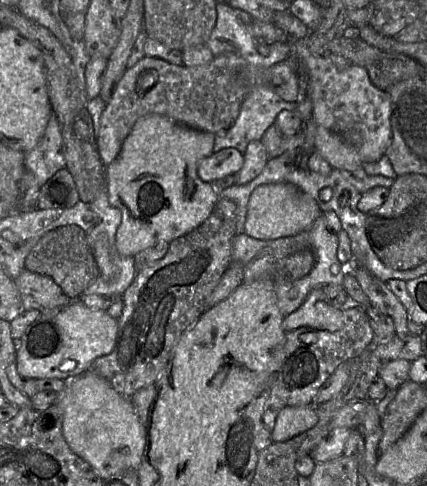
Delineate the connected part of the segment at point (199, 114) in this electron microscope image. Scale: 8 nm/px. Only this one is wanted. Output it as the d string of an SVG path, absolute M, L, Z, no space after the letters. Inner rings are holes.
M232 52L215 56L213 60L202 66L188 67L185 65L174 65L163 59L145 56L135 66L127 68L119 81L111 99L106 103L102 112L100 130L97 137L97 149L103 163L107 166L119 155L123 143L131 132L136 121L149 114L160 114L172 121L200 131L217 133L220 130L230 128L239 116L241 106L247 96L255 87L266 85L286 102L295 102L298 96L299 82L296 72L290 66L288 60L283 60L268 68L256 67L250 64L240 55ZM145 70L155 70L157 79L148 83L148 78L143 78L139 88L145 89L143 94L138 90L138 78Z

